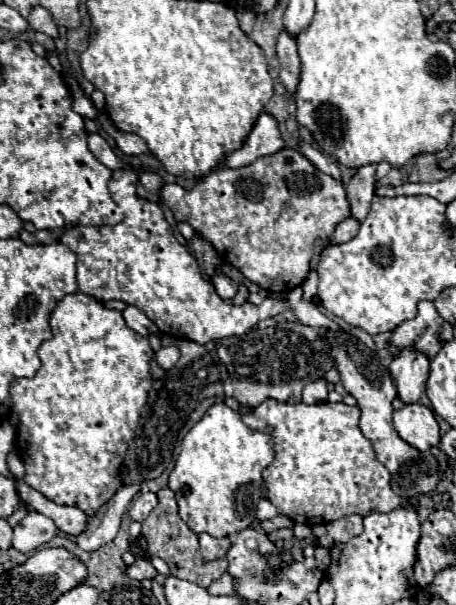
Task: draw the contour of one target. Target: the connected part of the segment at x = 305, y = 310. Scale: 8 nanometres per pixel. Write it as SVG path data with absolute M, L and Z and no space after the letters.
M301 288L291 290L289 296L287 296L287 302L291 306L291 312L297 316L297 320L301 324L307 324L307 326L313 326L313 328L327 326L329 330L341 330L333 320L329 320L327 316L323 316L313 302L307 302L303 298L303 290Z

